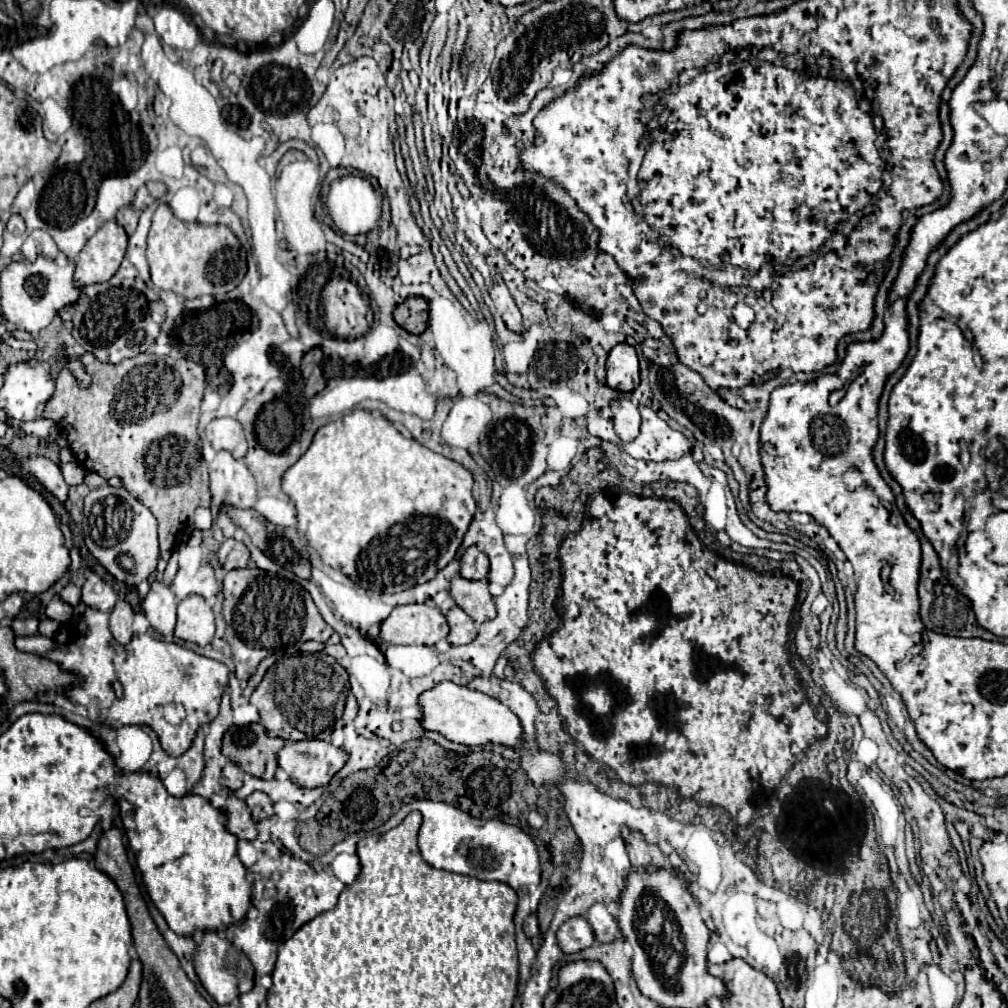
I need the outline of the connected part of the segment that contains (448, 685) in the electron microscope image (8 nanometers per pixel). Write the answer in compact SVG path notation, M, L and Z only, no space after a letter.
M444 680L432 686L430 690L424 690L418 696L418 706L422 710L420 726L424 730L440 732L452 742L466 744L466 746L480 746L480 744L496 742L496 744L504 744L512 748L518 748L522 744L520 740L522 728L520 728L516 714L508 706L498 702L496 698L482 694L478 690L470 690L466 686L458 686L450 680Z

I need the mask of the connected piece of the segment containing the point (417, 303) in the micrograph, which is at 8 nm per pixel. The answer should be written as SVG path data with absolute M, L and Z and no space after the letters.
M418 296L406 298L402 304L396 306L394 320L410 334L422 334L428 324L428 302Z

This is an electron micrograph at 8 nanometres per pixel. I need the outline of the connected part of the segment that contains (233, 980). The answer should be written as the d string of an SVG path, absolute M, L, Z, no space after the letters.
M204 932L202 944L196 948L194 964L196 964L196 974L200 982L220 1006L230 1004L232 1000L236 1000L238 996L254 988L254 968L244 956L244 952L238 948L232 948L232 944L226 938L220 938L216 932Z

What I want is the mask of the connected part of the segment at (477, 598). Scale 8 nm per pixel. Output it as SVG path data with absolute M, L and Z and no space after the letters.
M456 576L450 582L450 596L478 624L496 616L494 598L488 592L488 580L466 580Z

